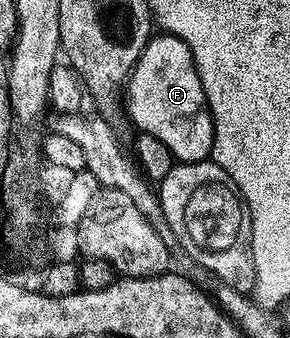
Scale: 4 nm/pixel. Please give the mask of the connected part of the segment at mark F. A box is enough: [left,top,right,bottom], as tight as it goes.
[126,32,214,162]

